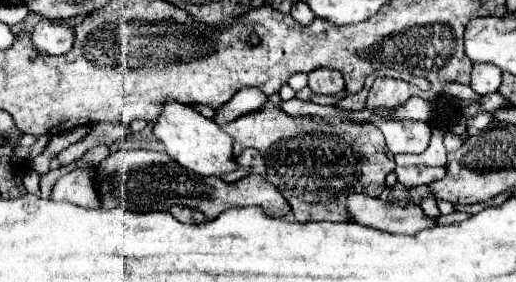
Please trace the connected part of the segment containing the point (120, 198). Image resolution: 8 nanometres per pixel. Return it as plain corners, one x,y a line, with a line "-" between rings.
130,150
110,154
96,170
96,186
100,192
102,208
126,208
132,212
170,210
172,206
190,206
204,212
208,220
234,206
260,206
276,218
284,218
290,212
290,204
268,184
264,176
246,176
234,184
216,176
196,176
186,168
180,168
166,152
154,150

